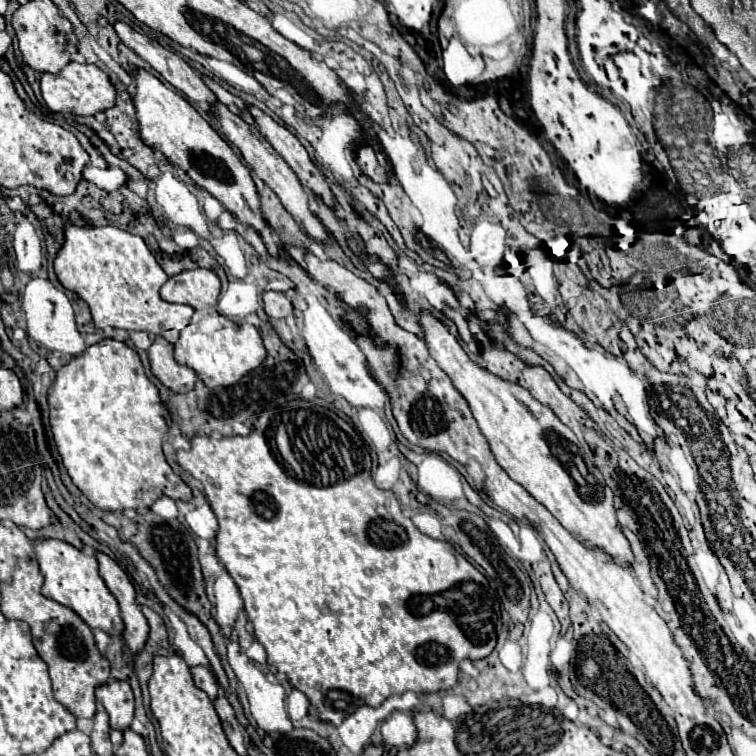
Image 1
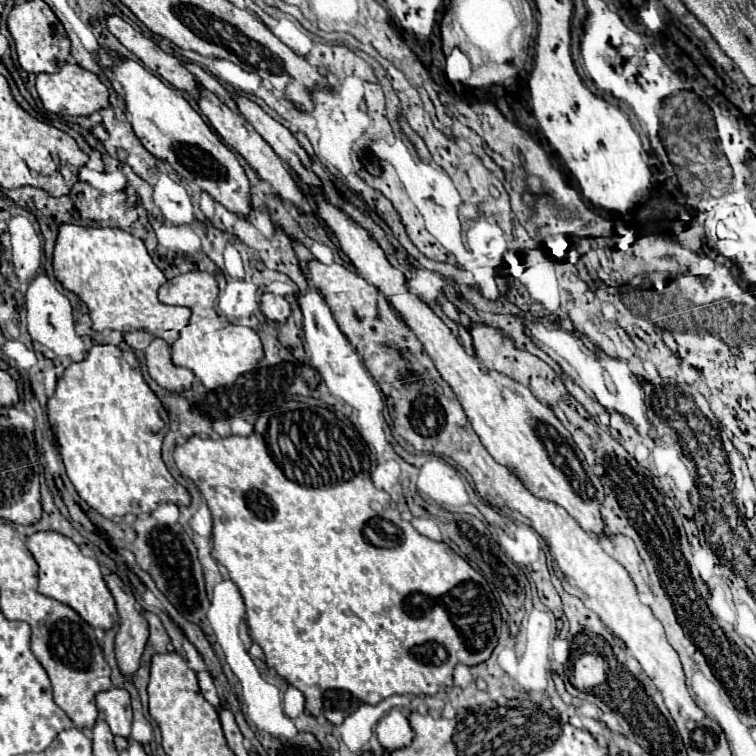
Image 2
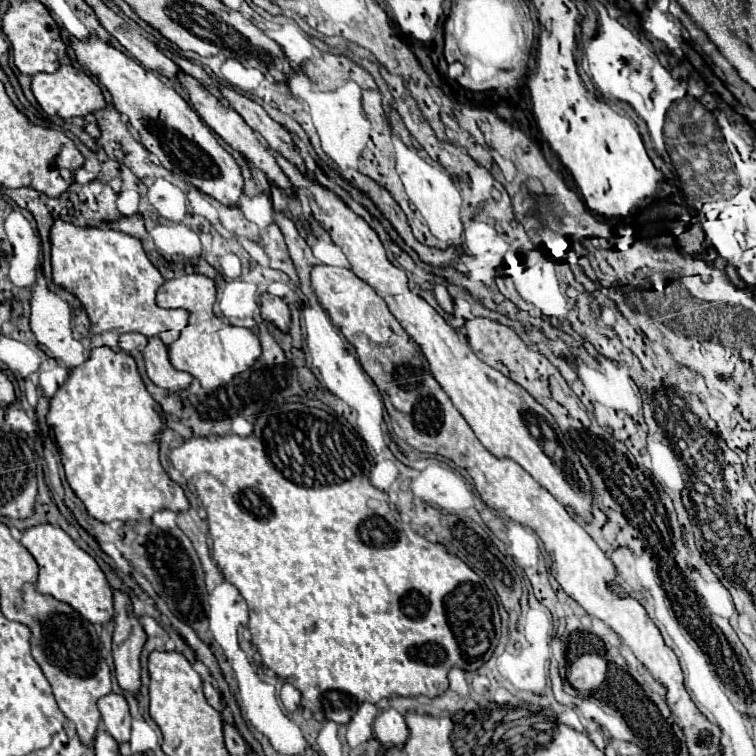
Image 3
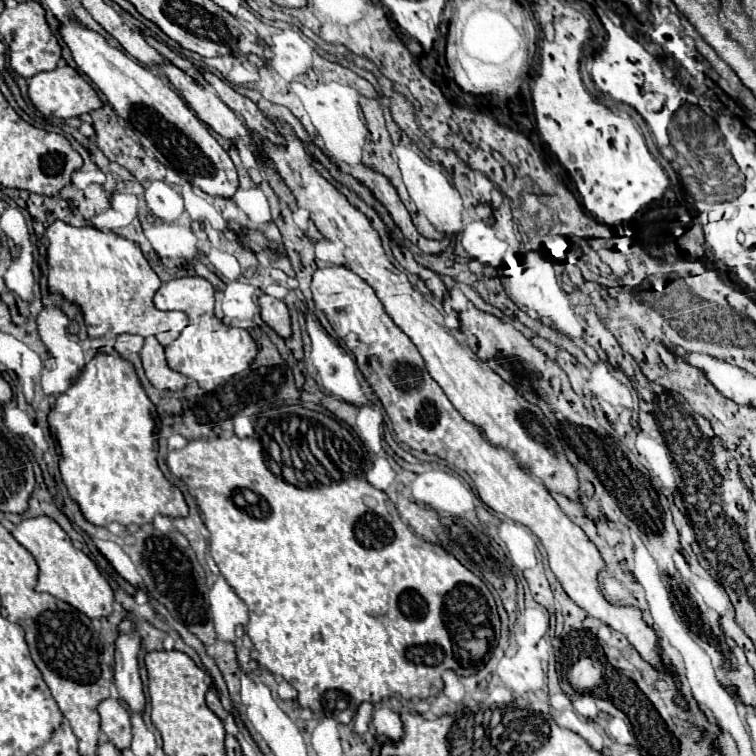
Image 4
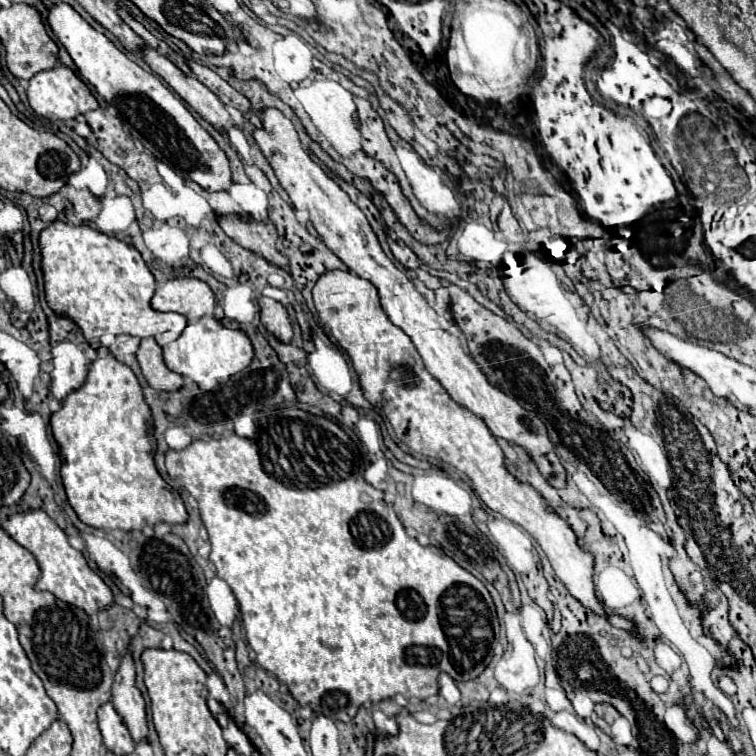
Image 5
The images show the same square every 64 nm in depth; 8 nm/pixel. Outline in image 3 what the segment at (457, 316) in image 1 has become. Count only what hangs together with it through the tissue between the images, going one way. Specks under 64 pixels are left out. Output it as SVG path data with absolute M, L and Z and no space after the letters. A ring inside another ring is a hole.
M436 283L434 285L433 293L434 293L436 301L441 306L441 308L449 314L452 313L453 300L451 296L449 295L446 286L441 283Z

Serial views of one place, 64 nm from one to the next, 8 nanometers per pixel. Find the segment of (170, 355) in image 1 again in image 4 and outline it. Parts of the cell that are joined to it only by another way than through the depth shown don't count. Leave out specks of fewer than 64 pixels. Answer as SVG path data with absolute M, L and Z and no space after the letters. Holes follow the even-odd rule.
M148 336L142 350L140 350L142 366L146 372L146 378L154 388L160 390L184 390L188 378L184 374L178 374L168 368L166 356L164 356L164 346L154 338Z

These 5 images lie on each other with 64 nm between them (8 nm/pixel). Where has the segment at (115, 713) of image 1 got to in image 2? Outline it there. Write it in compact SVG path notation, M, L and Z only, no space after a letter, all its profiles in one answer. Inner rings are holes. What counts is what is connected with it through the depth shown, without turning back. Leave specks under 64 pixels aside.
M110 688L108 692L100 692L96 696L96 704L104 716L104 722L110 726L112 734L128 738L132 724L130 694L122 688Z

